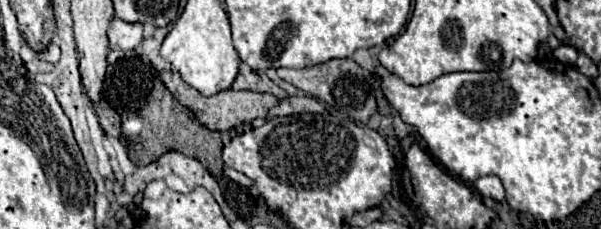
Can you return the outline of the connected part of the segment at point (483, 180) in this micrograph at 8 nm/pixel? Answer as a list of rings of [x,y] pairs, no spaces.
[[[479,177],[473,185],[483,197],[491,197],[495,201],[505,199],[505,189],[503,189],[503,183],[499,177]]]

